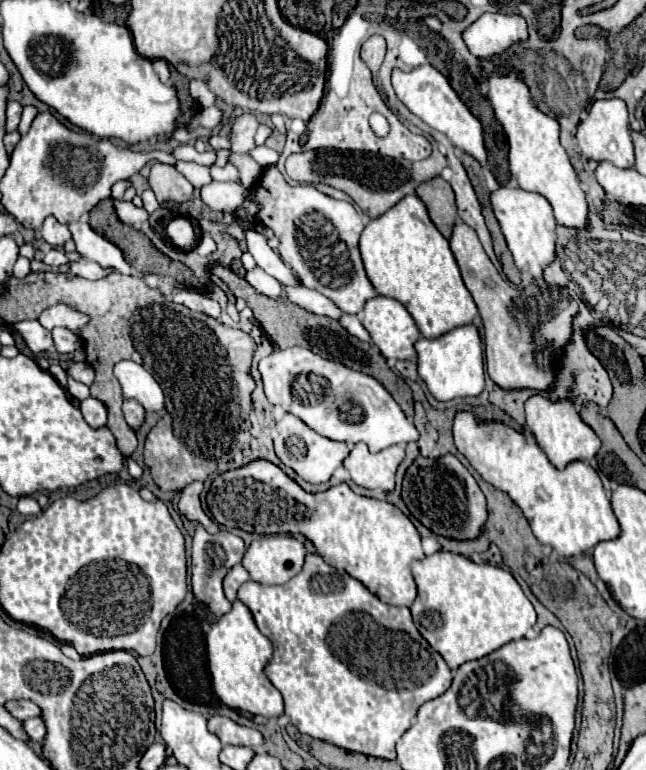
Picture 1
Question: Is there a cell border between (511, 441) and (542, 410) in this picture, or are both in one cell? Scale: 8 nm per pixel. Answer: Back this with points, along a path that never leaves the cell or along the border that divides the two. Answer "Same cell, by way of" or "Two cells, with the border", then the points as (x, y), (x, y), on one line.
Two cells, with the border (525, 430), (534, 436), (541, 450), (547, 455), (549, 462), (557, 470), (565, 469), (571, 462), (583, 461), (589, 463)

